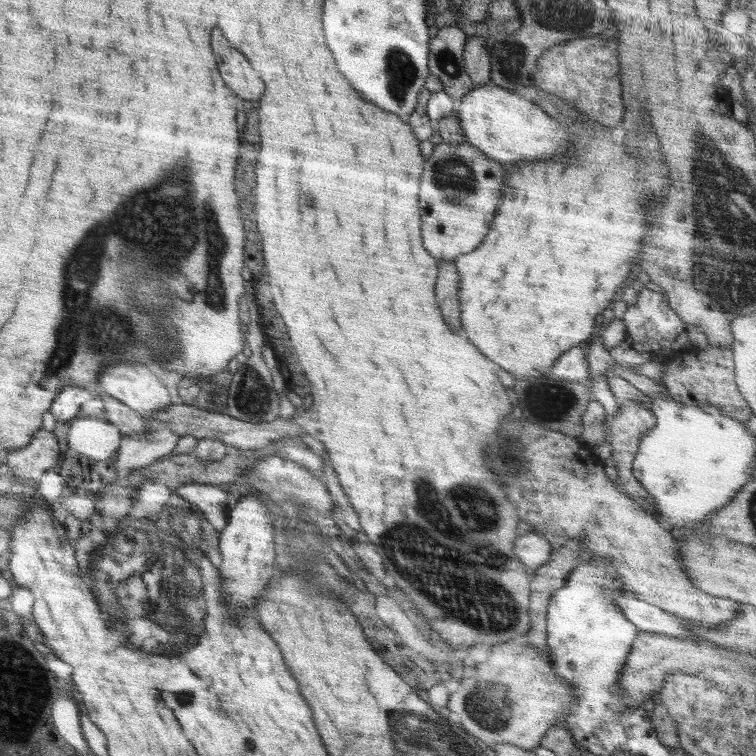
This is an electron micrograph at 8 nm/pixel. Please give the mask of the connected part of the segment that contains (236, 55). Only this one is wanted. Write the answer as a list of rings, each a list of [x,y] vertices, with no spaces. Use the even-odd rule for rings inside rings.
[[[220,30],[212,32],[212,50],[218,62],[218,70],[228,88],[244,100],[260,98],[260,94],[264,92],[262,78],[254,72],[248,60],[228,44]]]

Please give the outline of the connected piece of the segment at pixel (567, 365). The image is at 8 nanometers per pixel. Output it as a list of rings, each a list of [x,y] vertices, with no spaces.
[[[590,340],[580,343],[556,360],[556,364],[548,372],[548,376],[557,379],[576,380],[585,384],[589,378],[589,364],[587,361],[587,347]]]

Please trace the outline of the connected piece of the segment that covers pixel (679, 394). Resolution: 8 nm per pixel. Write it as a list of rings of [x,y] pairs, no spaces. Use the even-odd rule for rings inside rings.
[[[712,347],[700,350],[694,360],[674,360],[672,364],[664,366],[662,380],[665,382],[667,392],[674,400],[686,405],[712,404],[722,413],[736,417],[742,424],[747,425],[751,414],[751,408],[746,399],[742,397],[735,383],[735,366],[733,351],[729,348]]]

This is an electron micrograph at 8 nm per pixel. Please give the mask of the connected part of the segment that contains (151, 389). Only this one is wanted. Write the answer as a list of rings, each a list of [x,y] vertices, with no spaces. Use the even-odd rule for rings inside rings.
[[[116,362],[104,368],[104,372],[100,372],[100,378],[98,378],[97,391],[117,398],[132,410],[141,413],[160,412],[172,405],[172,398],[166,385],[142,363]]]

